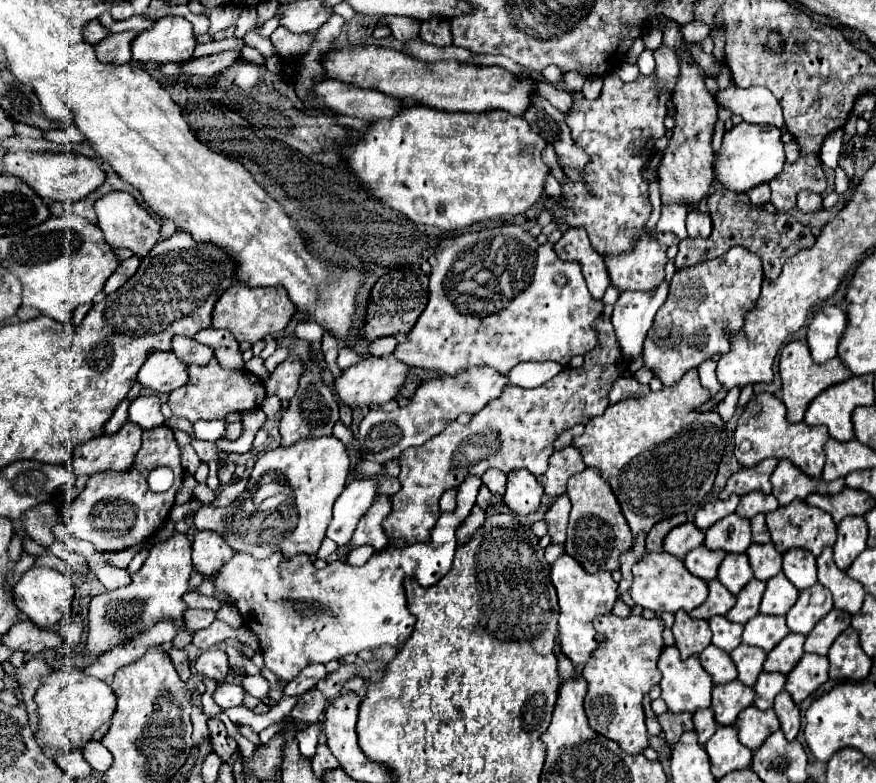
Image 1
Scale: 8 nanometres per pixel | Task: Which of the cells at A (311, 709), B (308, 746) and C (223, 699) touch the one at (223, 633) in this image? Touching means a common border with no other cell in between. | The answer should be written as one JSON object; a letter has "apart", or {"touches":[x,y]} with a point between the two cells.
{"A":"apart","B":"apart","C":"apart"}

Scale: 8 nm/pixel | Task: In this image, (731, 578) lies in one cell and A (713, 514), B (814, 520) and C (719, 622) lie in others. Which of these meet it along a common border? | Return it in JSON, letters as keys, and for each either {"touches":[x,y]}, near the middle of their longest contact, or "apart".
{"A":"apart","B":"apart","C":"apart"}

